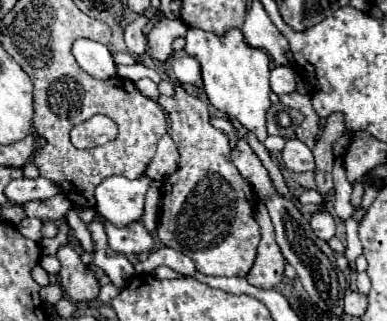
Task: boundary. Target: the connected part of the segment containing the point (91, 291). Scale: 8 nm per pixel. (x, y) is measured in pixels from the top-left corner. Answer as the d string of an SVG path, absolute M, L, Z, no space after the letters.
M63 245L57 251L57 259L61 261L61 287L65 289L67 297L73 301L91 301L99 293L99 283L95 279L93 269L83 265L79 255L69 247Z

